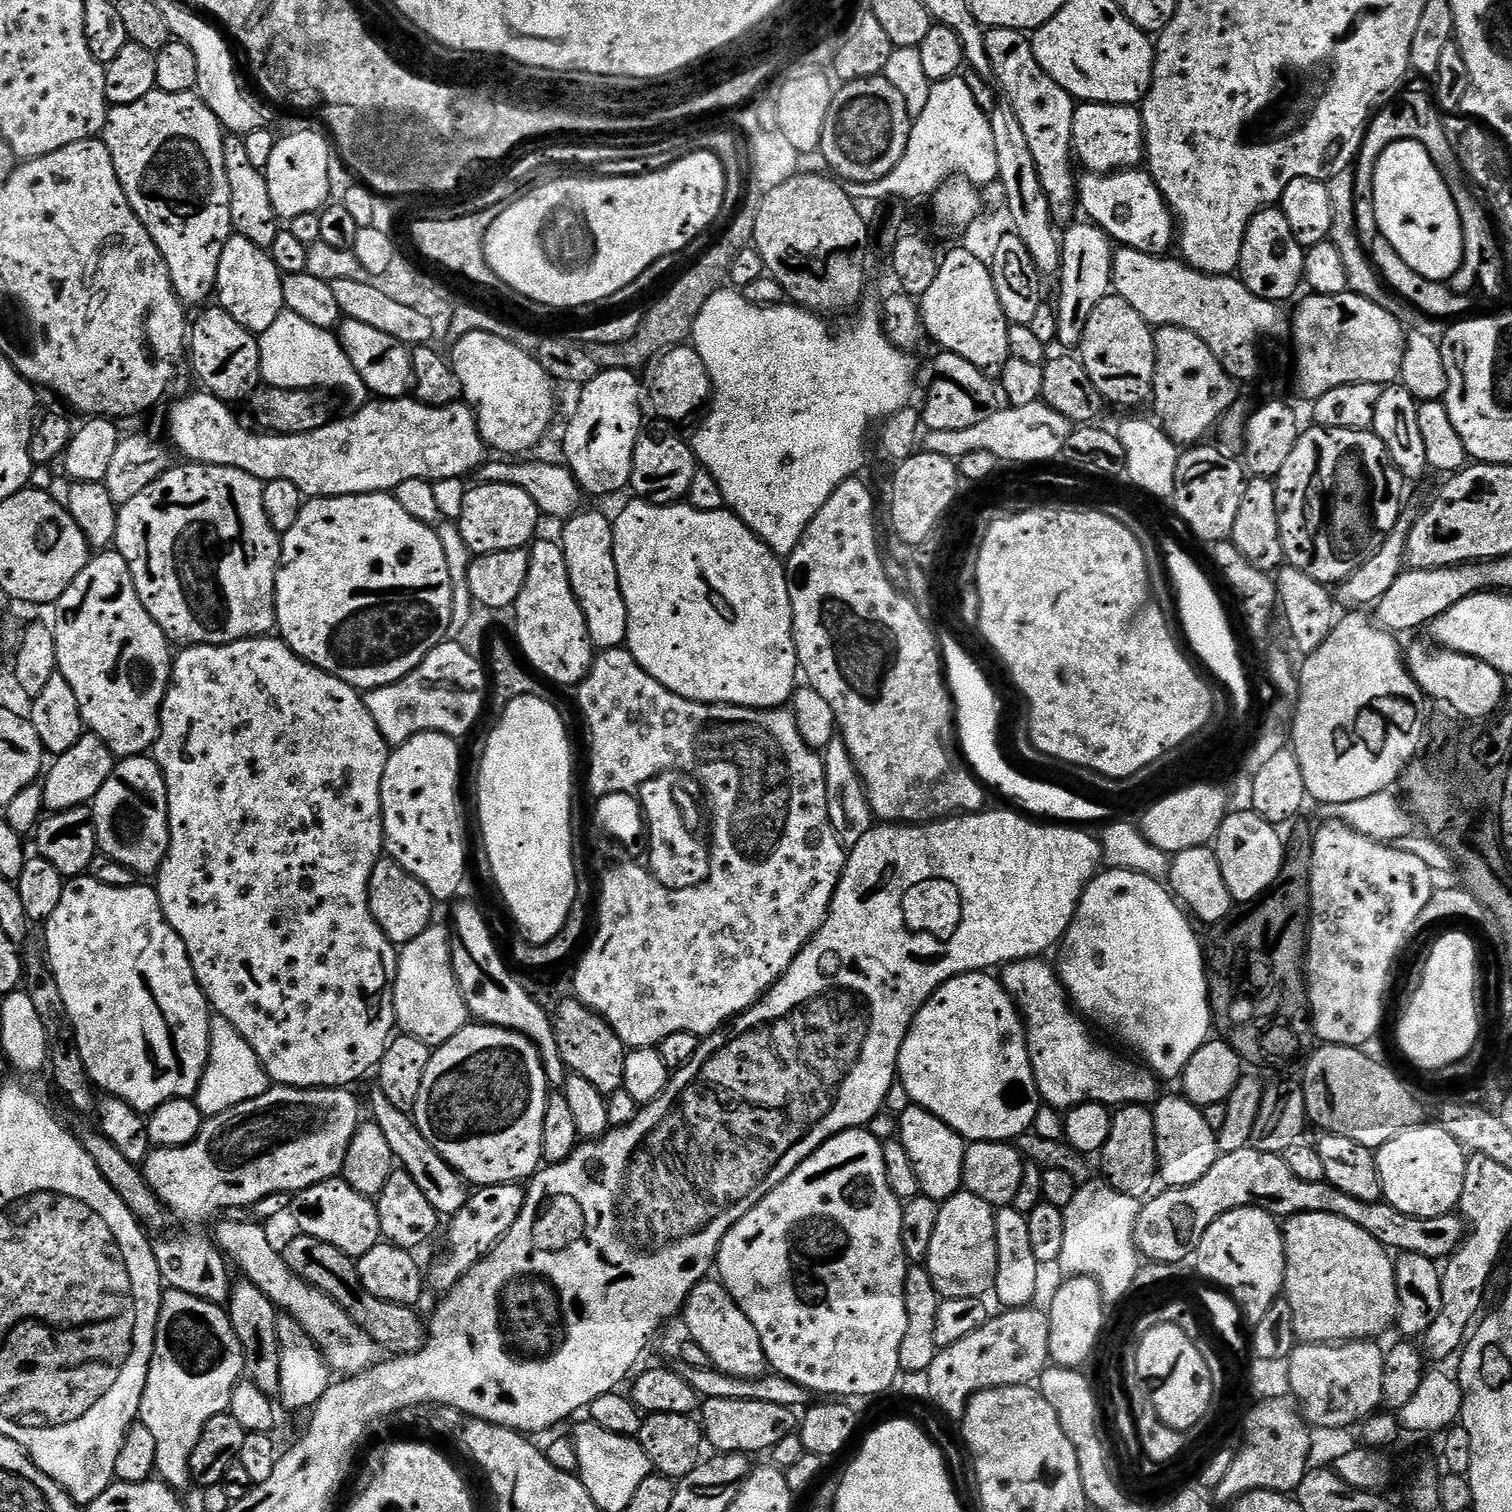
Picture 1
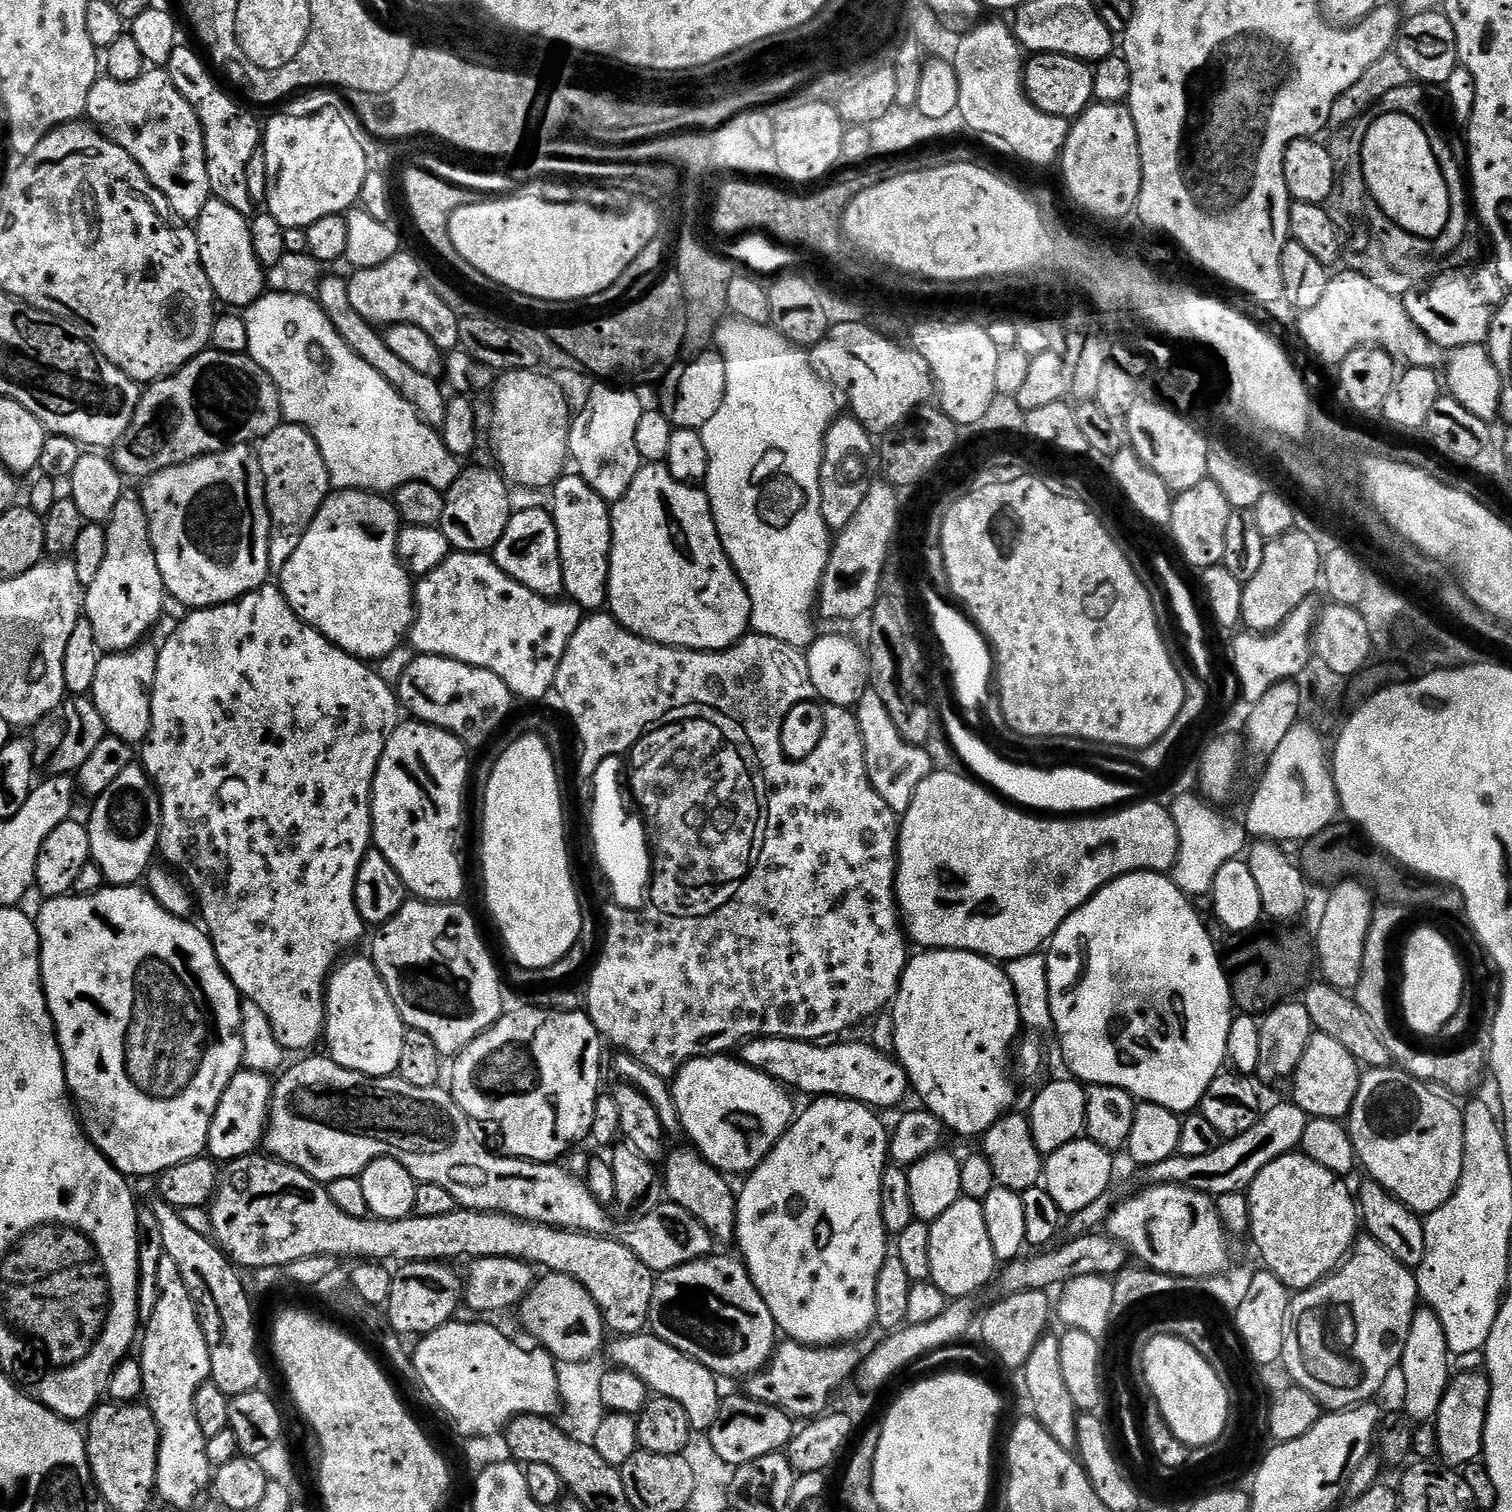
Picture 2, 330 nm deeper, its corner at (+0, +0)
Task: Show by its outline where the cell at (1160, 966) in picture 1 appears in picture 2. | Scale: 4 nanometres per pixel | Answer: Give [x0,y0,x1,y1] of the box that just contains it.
[1046,872,1234,1114]

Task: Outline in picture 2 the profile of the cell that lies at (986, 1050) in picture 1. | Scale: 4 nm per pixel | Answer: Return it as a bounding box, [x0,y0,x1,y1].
[890,950,1022,1137]

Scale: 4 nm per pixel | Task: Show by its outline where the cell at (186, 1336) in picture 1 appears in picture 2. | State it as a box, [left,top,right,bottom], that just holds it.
[138,1255,214,1508]

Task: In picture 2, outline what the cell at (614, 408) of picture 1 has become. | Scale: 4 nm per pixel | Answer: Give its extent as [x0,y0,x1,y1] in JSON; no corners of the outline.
[568,386,646,502]

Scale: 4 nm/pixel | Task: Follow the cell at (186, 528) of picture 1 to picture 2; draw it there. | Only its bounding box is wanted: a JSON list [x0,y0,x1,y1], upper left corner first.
[142,444,272,610]

